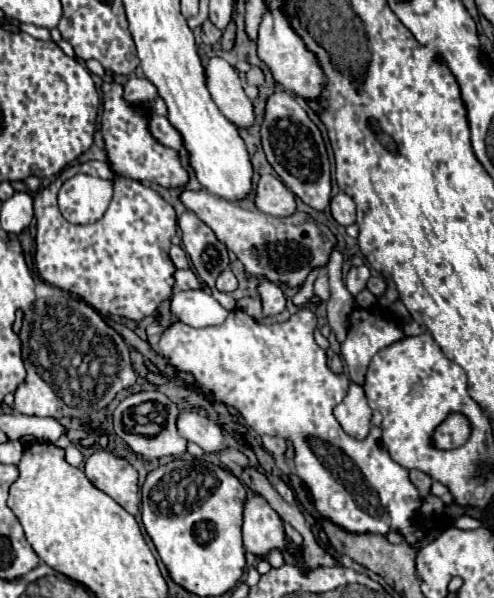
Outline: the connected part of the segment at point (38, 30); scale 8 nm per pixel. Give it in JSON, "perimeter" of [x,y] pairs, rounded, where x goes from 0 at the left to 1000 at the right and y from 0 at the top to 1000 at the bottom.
{"perimeter":[[[40,40],[38,50],[51,55],[57,55],[65,62],[73,65],[81,65],[87,69],[97,69],[103,65],[101,50],[87,47],[87,45],[75,45],[71,42],[63,40]]]}

